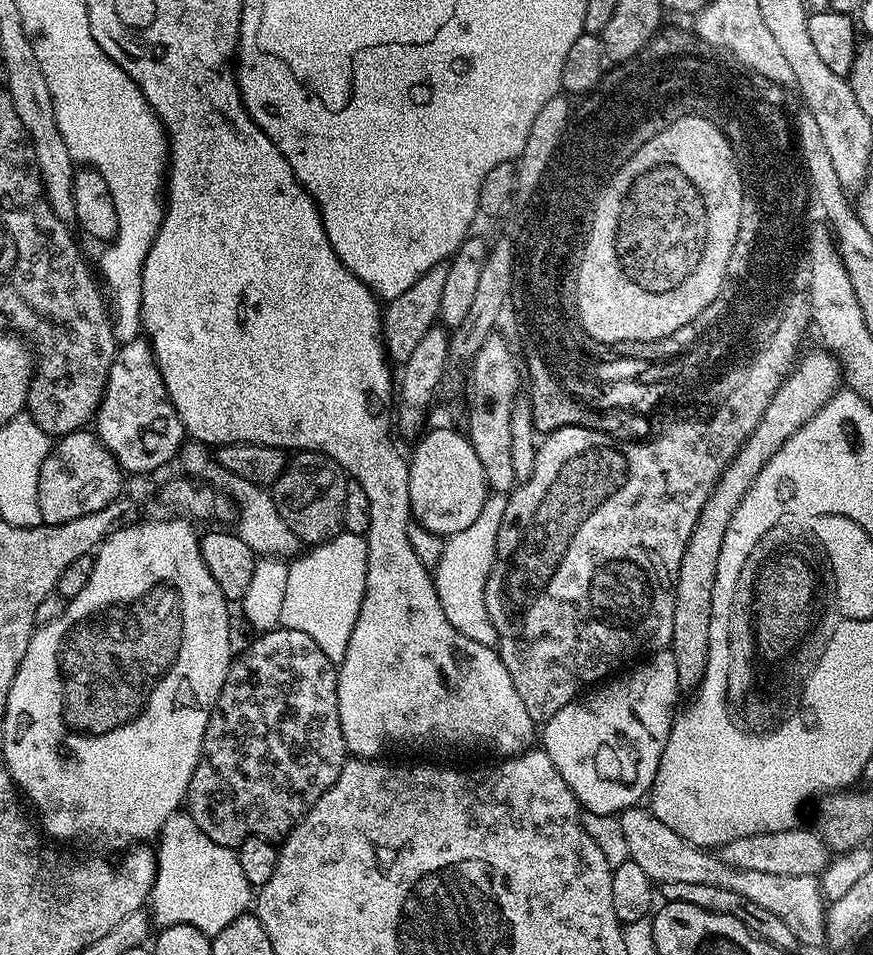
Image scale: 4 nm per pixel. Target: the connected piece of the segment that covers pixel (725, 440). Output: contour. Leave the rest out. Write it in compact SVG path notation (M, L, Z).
M760 390L751 392L753 395L746 392L732 395L726 410L722 411L717 420L712 420L708 426L704 426L704 432L702 428L690 428L688 424L684 424L684 428L672 428L663 439L656 440L654 444L645 444L644 447L616 446L603 436L588 432L585 427L560 428L556 432L547 433L539 441L534 458L534 470L530 478L517 483L508 496L506 514L502 514L502 526L498 526L496 560L492 563L484 587L486 614L496 631L495 647L500 653L500 661L506 666L510 682L514 682L514 690L518 690L518 698L522 698L522 706L526 706L526 714L530 714L533 722L547 722L554 718L554 714L558 714L558 710L562 710L562 706L566 706L571 700L577 699L582 690L611 677L620 670L615 668L628 663L631 665L653 652L665 651L671 645L674 634L676 575L690 534L698 522L698 514L702 506L706 506L706 498L714 490L720 473L735 458L736 450L748 441L750 434L758 426L770 398L774 398L774 394L768 397L766 392Z

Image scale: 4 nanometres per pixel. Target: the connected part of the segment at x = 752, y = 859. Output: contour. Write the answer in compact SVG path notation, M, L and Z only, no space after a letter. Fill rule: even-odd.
M797 826L784 832L763 832L753 836L734 838L719 849L719 857L738 870L758 870L759 873L780 874L787 877L808 875L819 877L828 866L830 849L820 833L811 827Z

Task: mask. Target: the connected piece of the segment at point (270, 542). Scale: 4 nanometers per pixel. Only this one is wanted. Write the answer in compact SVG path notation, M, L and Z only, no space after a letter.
M188 442L181 447L178 453L178 465L185 477L196 482L203 482L221 492L232 501L234 505L234 531L236 535L250 546L250 550L260 558L292 558L301 551L302 542L282 522L280 515L276 513L276 507L272 501L271 491L267 487L246 482L246 478L238 478L230 474L215 460L213 453L205 445L199 442Z

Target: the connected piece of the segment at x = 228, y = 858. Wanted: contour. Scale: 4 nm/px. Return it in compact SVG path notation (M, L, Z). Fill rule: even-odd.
M186 810L170 814L160 827L158 841L160 848L156 853L156 881L150 897L150 917L153 925L168 928L172 924L189 924L202 930L209 938L220 933L234 918L245 915L254 900L254 889L246 882L246 874L242 874L242 866L238 866L238 858L231 848L223 848L218 842L206 838L202 830L194 822L194 818Z

